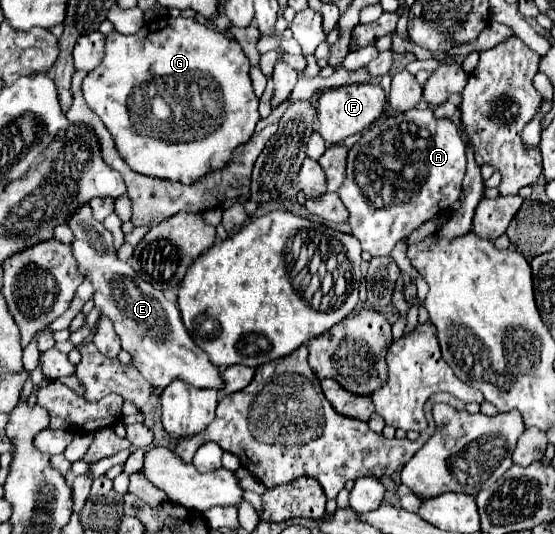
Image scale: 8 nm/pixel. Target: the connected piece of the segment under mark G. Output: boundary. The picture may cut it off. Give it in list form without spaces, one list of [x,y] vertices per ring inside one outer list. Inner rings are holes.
[[[159,16],[149,20],[137,34],[123,36],[119,32],[111,32],[107,36],[105,58],[93,72],[85,76],[83,94],[89,108],[111,132],[121,158],[135,172],[191,184],[207,174],[207,170],[223,168],[227,158],[231,158],[231,150],[237,144],[247,142],[255,130],[255,124],[261,116],[257,112],[259,100],[253,94],[249,70],[251,62],[243,54],[237,40],[215,32],[195,18]],[[155,96],[163,98],[163,102],[169,106],[169,118],[159,118],[153,114],[151,102]]]

